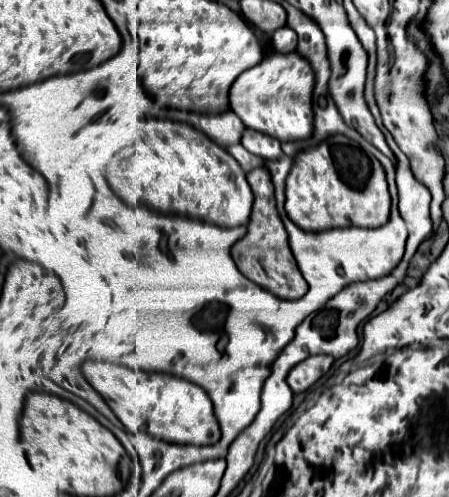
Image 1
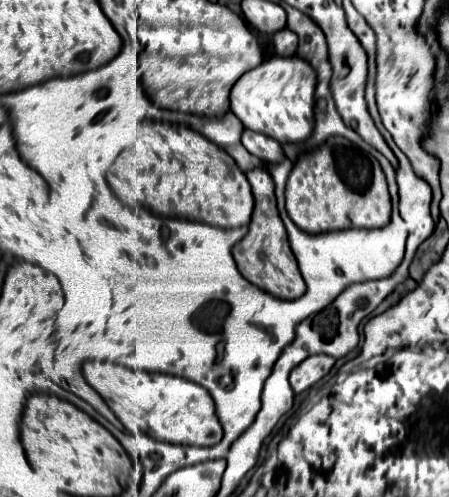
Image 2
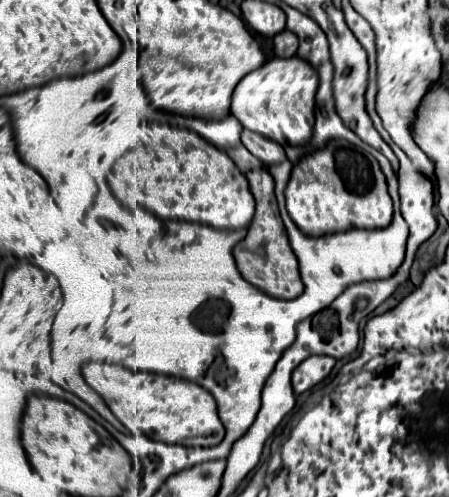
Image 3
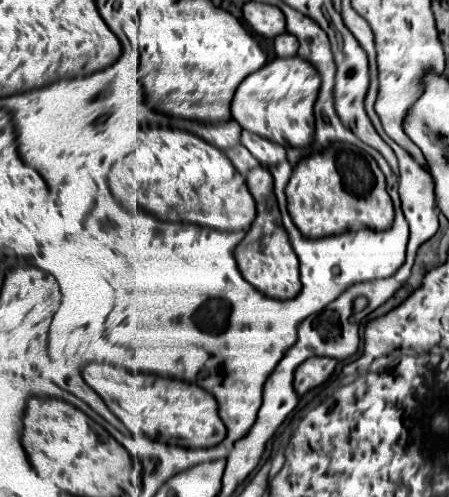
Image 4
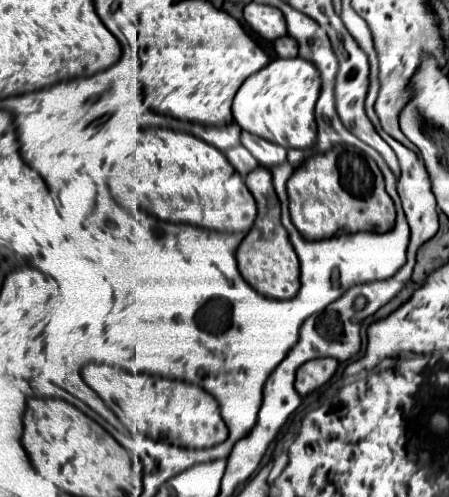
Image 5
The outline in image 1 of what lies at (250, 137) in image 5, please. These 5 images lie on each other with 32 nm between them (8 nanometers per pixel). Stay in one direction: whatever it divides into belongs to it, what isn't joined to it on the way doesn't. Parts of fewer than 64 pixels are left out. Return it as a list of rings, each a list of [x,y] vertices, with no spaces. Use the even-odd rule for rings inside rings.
[[[246,130],[244,136],[242,136],[242,146],[264,158],[264,160],[278,160],[282,156],[282,148],[280,148],[280,142],[272,136],[266,136],[262,132],[256,132],[256,130]]]

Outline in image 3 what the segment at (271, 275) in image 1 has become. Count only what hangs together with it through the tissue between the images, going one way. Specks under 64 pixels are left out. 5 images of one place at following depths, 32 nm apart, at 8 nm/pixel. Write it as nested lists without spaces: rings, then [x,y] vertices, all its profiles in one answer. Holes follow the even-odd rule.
[[[254,168],[246,174],[246,178],[250,184],[250,192],[256,200],[256,214],[248,228],[246,238],[238,242],[234,248],[238,270],[244,276],[244,280],[248,280],[252,286],[256,286],[258,290],[266,292],[272,298],[282,298],[282,300],[298,298],[304,290],[304,284],[298,274],[298,260],[290,248],[282,218],[278,212],[278,204],[274,196],[274,180],[266,168]]]

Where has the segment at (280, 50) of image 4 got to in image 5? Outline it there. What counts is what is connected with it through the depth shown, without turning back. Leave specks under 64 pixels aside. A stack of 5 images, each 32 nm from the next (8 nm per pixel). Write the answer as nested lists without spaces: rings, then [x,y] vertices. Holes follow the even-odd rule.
[[[284,36],[284,38],[276,40],[274,48],[276,48],[276,54],[280,58],[296,58],[298,56],[298,44],[290,36]]]

